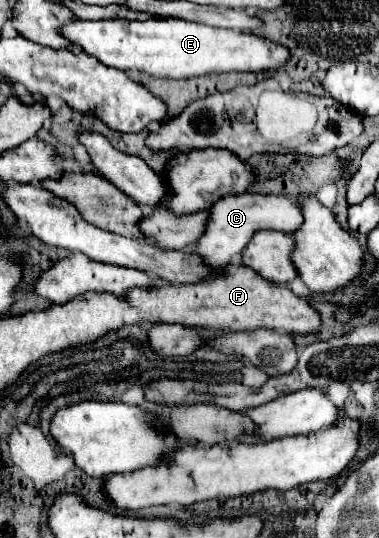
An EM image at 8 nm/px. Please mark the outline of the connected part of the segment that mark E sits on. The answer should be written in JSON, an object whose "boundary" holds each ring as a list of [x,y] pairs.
{"boundary":[[[72,16],[68,24],[64,24],[58,34],[70,44],[76,46],[78,50],[86,52],[88,56],[94,56],[98,62],[130,72],[146,72],[154,78],[192,78],[192,76],[202,76],[202,74],[220,74],[220,72],[262,72],[262,70],[276,70],[286,64],[288,60],[288,50],[270,42],[256,38],[252,34],[236,32],[236,30],[222,30],[222,28],[212,28],[204,24],[194,24],[194,22],[184,22],[184,20],[82,20],[78,16]]]}

